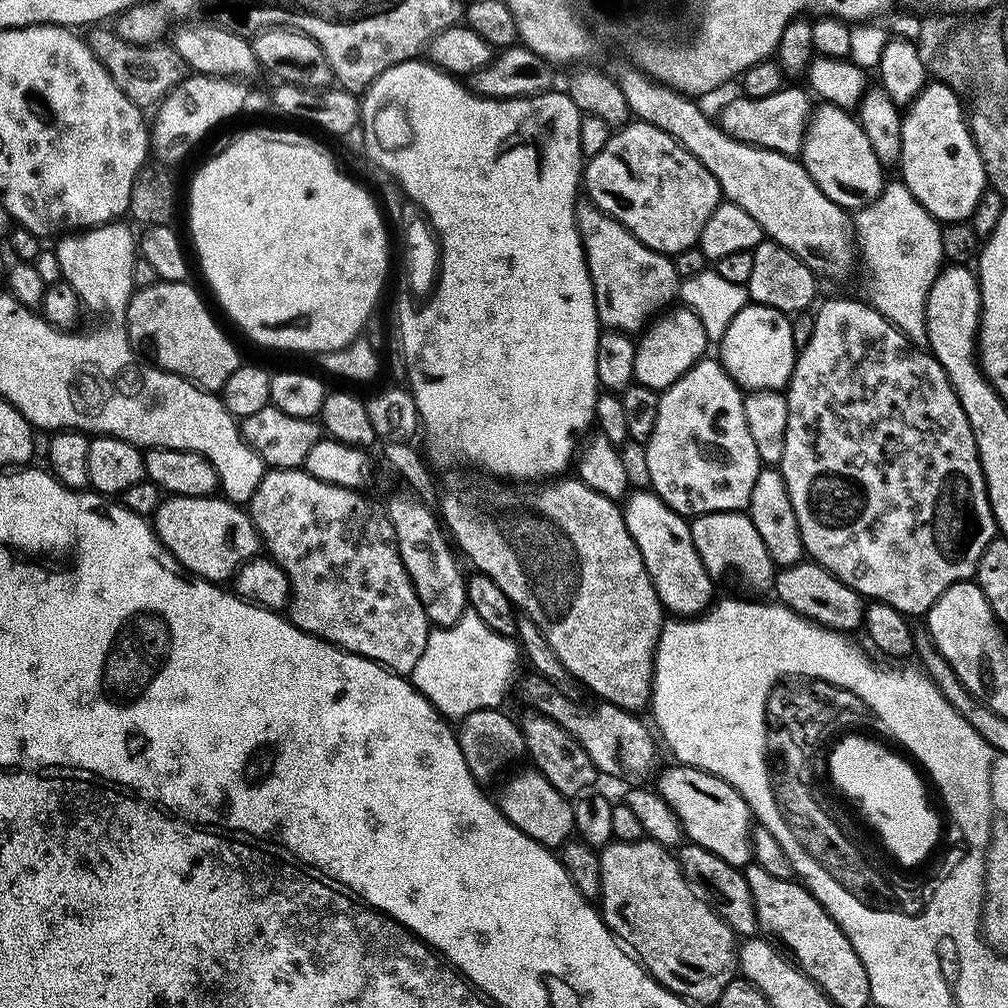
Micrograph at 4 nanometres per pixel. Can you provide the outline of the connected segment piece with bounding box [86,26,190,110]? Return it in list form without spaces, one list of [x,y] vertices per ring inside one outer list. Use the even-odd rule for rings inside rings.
[[[96,26],[89,32],[92,33],[87,33],[86,39],[98,62],[102,62],[110,78],[118,82],[118,90],[122,90],[122,94],[126,94],[126,98],[130,98],[130,102],[134,102],[142,110],[159,105],[160,101],[175,90],[184,81],[185,76],[189,75],[190,69],[187,62],[179,56],[175,47],[168,45],[167,48],[167,43],[135,44],[129,40],[123,40],[108,26]]]

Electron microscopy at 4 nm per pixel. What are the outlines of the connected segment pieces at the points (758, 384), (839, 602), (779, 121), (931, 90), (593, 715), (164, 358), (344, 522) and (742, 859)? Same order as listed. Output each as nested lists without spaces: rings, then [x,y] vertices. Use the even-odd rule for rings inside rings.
[[[751,302],[734,314],[734,322],[730,322],[726,334],[718,341],[718,359],[739,388],[748,392],[787,389],[798,355],[798,340],[796,344],[796,336],[788,320],[791,319],[783,312]]]
[[[811,558],[780,568],[776,573],[775,592],[775,599],[779,603],[824,628],[833,628],[835,632],[852,634],[855,628],[857,631],[864,623],[865,597]]]
[[[800,86],[782,87],[778,94],[770,94],[770,98],[739,98],[740,100],[730,101],[718,115],[720,129],[747,144],[781,152],[793,158],[799,157],[800,149],[804,147],[804,133],[808,131],[808,122],[812,119],[814,103],[812,104],[813,97],[803,87],[796,87]]]
[[[929,82],[929,84],[927,86],[925,86],[922,91],[918,94],[918,98],[916,99],[916,101],[914,101],[914,103],[909,104],[906,111],[903,113],[903,118],[904,118],[904,125],[902,126],[902,154],[900,155],[900,163],[898,165],[898,172],[901,172],[902,175],[902,183],[904,183],[904,185],[906,185],[906,187],[908,187],[908,189],[910,190],[910,194],[914,194],[914,198],[918,198],[918,202],[920,203],[920,205],[922,205],[922,207],[933,216],[933,218],[935,218],[935,220],[937,220],[937,222],[947,222],[950,220],[968,220],[969,217],[971,217],[973,210],[976,209],[976,207],[978,206],[978,202],[980,201],[980,199],[982,198],[982,194],[984,193],[984,191],[986,190],[986,177],[984,174],[984,163],[982,162],[982,158],[980,157],[980,152],[978,149],[976,149],[976,144],[972,141],[972,130],[969,124],[969,121],[966,119],[966,112],[965,112],[965,116],[964,116],[964,108],[962,105],[960,105],[960,100],[959,98],[961,98],[958,95],[958,92],[951,88],[951,86],[949,86],[948,84],[943,84],[943,83],[939,83],[939,82]]]
[[[529,674],[521,686],[520,692],[524,695],[524,700],[529,705],[529,709],[541,712],[546,718],[550,718],[554,722],[558,722],[558,726],[562,726],[562,730],[569,732],[574,739],[580,743],[582,750],[586,750],[586,754],[590,754],[590,762],[594,762],[597,773],[608,776],[648,776],[653,775],[652,767],[656,764],[656,740],[653,729],[643,724],[637,713],[627,712],[625,708],[619,708],[613,704],[601,703],[600,708],[587,708],[584,704],[579,704],[576,700],[571,700],[566,693],[560,689],[559,683],[548,680],[539,674]]]
[[[160,280],[145,288],[136,288],[122,323],[128,330],[129,342],[141,357],[147,358],[164,372],[172,372],[206,392],[216,394],[223,389],[226,378],[230,378],[230,374],[240,368],[242,357],[239,350],[232,345],[231,338],[220,329],[219,322],[212,317],[211,310],[204,305],[203,298],[190,285],[188,282]]]
[[[268,468],[248,499],[246,511],[254,522],[267,555],[286,574],[292,595],[286,615],[294,626],[328,644],[373,660],[407,677],[418,666],[430,631],[428,615],[402,566],[394,526],[387,511],[363,491],[322,482],[304,468]]]
[[[672,762],[672,765],[660,777],[658,776],[655,777],[657,780],[654,780],[654,787],[660,793],[660,797],[668,803],[670,810],[674,810],[674,814],[680,820],[680,825],[684,828],[685,837],[691,843],[718,854],[718,858],[722,858],[722,862],[730,862],[730,866],[738,869],[743,869],[753,859],[754,817],[752,810],[742,798],[742,794],[738,794],[738,790],[734,790],[734,786],[730,786],[730,782],[718,778],[712,772],[704,772],[700,768],[691,768],[688,764],[679,762]]]

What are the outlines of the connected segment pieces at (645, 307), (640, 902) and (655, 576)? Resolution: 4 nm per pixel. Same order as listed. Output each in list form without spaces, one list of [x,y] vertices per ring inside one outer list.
[[[584,198],[577,203],[576,206],[576,225],[580,231],[580,237],[582,238],[582,246],[584,247],[584,253],[586,254],[586,262],[588,263],[588,269],[590,270],[590,282],[594,286],[594,298],[596,299],[596,313],[600,319],[601,325],[605,329],[613,328],[619,332],[626,332],[629,334],[640,334],[643,333],[644,329],[652,323],[653,320],[657,319],[669,307],[668,304],[671,300],[677,299],[680,291],[680,275],[674,270],[671,259],[665,253],[656,252],[652,248],[647,248],[641,240],[639,240],[633,232],[626,226],[622,226],[615,220],[613,216],[608,216],[602,210],[598,210],[598,206],[593,204],[591,200]]]
[[[613,839],[612,843],[605,848],[599,849],[600,853],[600,873],[602,874],[602,890],[598,901],[598,911],[604,918],[604,925],[615,934],[617,940],[640,961],[640,964],[663,988],[670,990],[676,996],[683,996],[685,1000],[691,1000],[693,1005],[708,1004],[715,1005],[717,998],[726,990],[726,986],[738,976],[738,937],[728,923],[716,913],[715,908],[692,887],[692,883],[684,876],[684,871],[680,869],[679,859],[672,856],[667,847],[650,839],[622,841]]]
[[[651,490],[633,491],[623,501],[622,511],[626,530],[630,530],[630,538],[634,538],[638,554],[642,554],[642,562],[646,562],[646,574],[650,574],[650,582],[654,582],[654,590],[665,609],[676,618],[691,618],[708,611],[714,600],[714,595],[712,596],[714,578],[706,570],[694,546],[691,523],[685,517],[679,516],[670,506],[666,506],[666,502],[662,502],[662,498]]]

